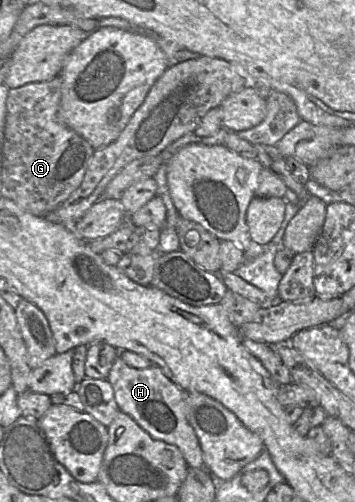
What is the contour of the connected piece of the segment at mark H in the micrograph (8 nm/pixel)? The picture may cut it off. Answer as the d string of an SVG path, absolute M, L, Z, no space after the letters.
M118 355L109 371L107 381L112 386L120 411L128 414L153 439L175 445L183 455L188 467L204 469L203 453L193 427L187 420L184 408L185 392L169 380L157 366L136 369L127 365Z

